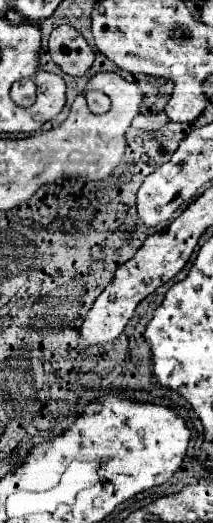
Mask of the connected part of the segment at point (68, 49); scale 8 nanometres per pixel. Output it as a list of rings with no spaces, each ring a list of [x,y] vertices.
[[[59,26],[49,36],[49,54],[69,76],[83,76],[95,60],[95,52],[71,26]]]

